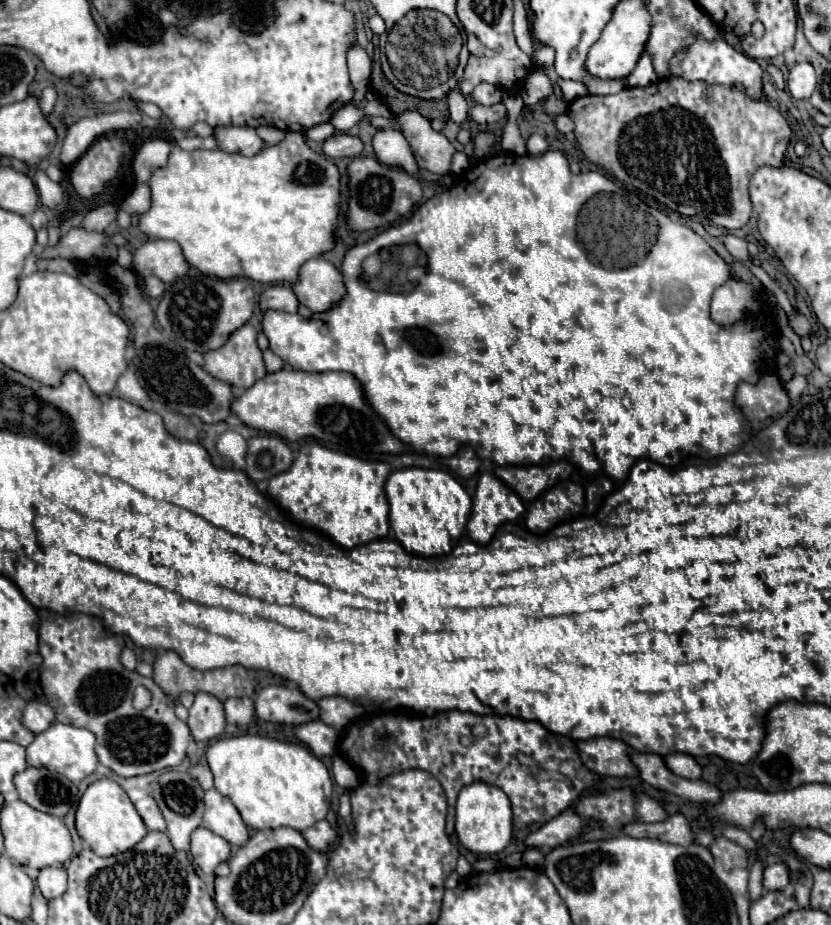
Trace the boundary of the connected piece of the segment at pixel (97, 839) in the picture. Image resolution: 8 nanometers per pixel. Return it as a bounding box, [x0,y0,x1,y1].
[76,779,148,857]

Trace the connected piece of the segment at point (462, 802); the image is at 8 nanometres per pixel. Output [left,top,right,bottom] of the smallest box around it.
[456,781,512,853]

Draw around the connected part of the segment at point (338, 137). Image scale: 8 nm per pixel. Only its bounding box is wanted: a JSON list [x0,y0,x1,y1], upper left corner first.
[324,133,362,157]

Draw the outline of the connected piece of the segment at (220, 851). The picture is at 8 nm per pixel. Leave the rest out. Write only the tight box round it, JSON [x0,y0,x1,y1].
[190,827,230,873]

